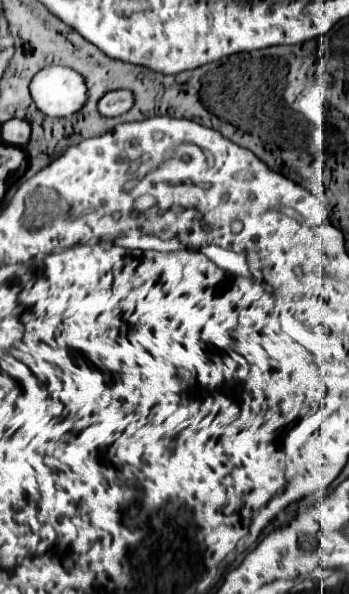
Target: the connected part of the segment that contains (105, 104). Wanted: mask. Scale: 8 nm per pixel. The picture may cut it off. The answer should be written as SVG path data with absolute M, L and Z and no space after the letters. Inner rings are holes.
M113 90L113 92L107 92L99 100L99 112L103 116L115 118L115 116L121 116L121 114L129 112L129 108L133 108L133 104L135 104L133 92L129 92L129 90Z

